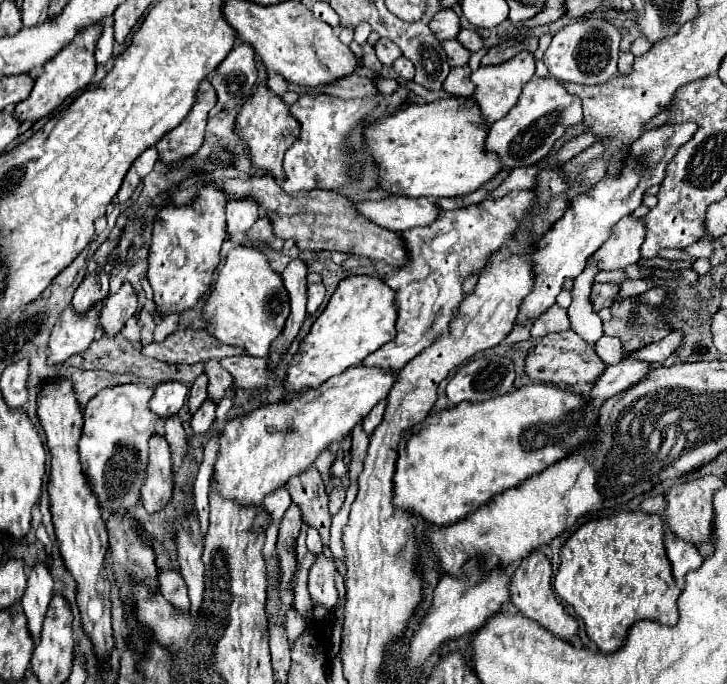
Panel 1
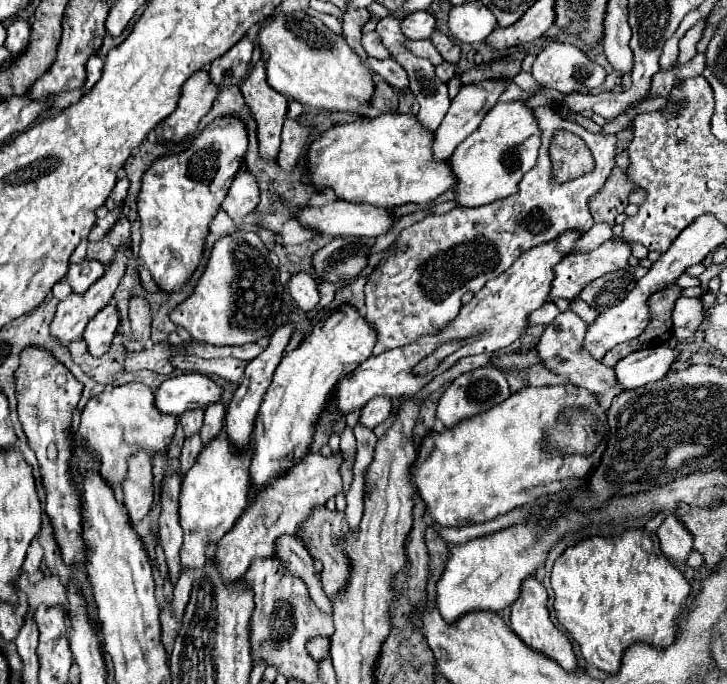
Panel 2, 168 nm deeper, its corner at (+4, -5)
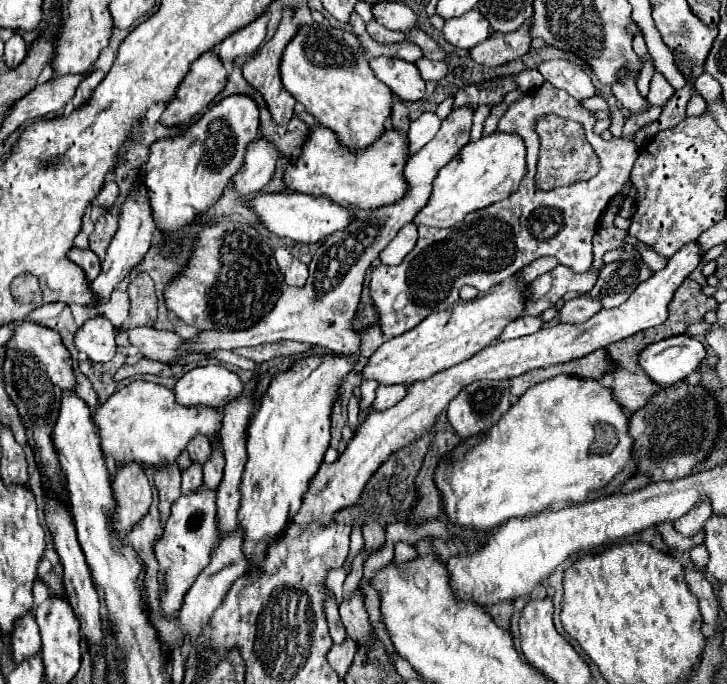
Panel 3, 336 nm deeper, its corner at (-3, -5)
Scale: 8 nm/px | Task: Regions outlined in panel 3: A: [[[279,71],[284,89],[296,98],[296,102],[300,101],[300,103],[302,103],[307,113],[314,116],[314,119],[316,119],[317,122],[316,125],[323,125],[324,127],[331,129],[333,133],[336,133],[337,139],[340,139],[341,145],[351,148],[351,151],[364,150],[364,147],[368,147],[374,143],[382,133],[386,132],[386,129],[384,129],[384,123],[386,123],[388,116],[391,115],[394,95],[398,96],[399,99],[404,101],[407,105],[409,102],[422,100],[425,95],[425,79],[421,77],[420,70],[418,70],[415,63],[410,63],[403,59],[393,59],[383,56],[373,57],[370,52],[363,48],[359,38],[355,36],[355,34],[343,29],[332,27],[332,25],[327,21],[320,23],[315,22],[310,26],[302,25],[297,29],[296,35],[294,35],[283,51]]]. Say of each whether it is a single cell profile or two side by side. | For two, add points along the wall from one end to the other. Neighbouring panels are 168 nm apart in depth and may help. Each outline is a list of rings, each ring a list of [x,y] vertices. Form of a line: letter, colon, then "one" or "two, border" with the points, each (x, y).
A: two, border (364, 49), (363, 53), (369, 63), (369, 67), (394, 94)

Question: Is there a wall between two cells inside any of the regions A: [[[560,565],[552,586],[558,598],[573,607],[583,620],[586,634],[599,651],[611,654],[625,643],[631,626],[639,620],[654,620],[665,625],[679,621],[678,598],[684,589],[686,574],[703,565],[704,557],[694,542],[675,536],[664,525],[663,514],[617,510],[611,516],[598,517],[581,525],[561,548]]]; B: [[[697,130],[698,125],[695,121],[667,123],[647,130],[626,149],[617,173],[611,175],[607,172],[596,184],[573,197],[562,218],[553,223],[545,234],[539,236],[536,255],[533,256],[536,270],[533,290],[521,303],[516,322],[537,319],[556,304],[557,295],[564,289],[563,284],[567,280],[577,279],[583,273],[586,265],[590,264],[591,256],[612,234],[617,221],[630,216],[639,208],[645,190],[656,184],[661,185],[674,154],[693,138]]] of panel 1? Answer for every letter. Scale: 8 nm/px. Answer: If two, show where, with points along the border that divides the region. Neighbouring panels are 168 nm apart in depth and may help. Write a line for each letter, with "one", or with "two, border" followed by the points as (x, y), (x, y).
A: two, border (666, 528), (663, 536), (664, 549), (671, 565), (672, 576), (681, 589)
B: one

